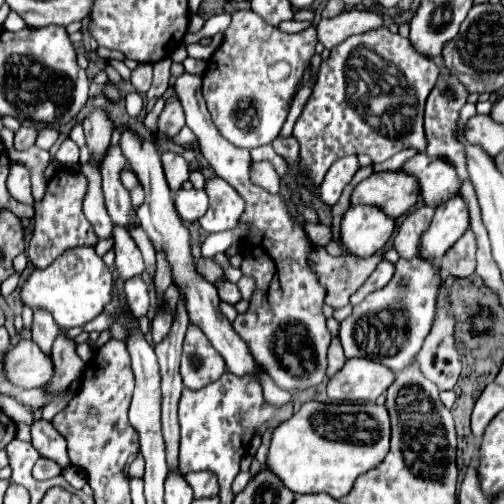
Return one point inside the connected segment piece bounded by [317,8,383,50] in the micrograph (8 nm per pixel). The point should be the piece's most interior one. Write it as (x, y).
(331, 32)

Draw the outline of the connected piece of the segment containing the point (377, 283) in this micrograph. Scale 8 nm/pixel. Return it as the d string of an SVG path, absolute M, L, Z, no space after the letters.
M383 260L381 264L377 264L377 268L373 270L373 274L369 276L369 280L351 296L351 306L355 306L355 304L359 304L367 294L371 294L373 290L379 290L379 288L383 288L389 280L391 280L391 276L393 276L393 272L395 272L395 268L393 268L393 264L391 262L387 262L387 260Z

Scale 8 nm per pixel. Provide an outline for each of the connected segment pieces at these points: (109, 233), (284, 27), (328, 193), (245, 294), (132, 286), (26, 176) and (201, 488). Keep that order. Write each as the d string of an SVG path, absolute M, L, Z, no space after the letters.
M87 162L85 166L81 166L81 170L89 180L89 192L87 192L85 202L83 202L85 218L91 222L99 240L113 238L113 222L109 220L109 216L105 212L103 198L101 198L101 174L93 162Z
M289 20L281 22L279 24L279 30L281 32L301 32L301 30L305 30L309 26L311 26L311 22L308 21Z
M347 156L337 160L325 174L325 180L321 182L321 200L329 206L337 204L339 196L343 194L343 188L351 182L353 174L359 170L357 156Z
M241 276L241 280L237 282L237 288L239 288L239 292L241 292L241 298L243 298L243 300L249 300L251 294L253 294L253 290L255 290L255 282L253 282L253 278L249 278L249 276Z
M141 276L129 278L123 286L125 296L127 296L127 304L133 312L133 316L145 316L149 310L149 286Z
M11 166L7 188L9 188L9 194L15 200L33 206L35 200L33 200L33 194L31 194L31 174L25 166Z
M189 472L189 476L185 476L185 480L193 488L195 498L215 496L219 492L217 478L211 472Z

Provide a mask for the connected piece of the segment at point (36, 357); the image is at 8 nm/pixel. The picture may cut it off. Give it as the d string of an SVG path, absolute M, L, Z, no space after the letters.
M21 340L5 354L3 372L11 384L39 388L53 376L53 364L33 340Z

